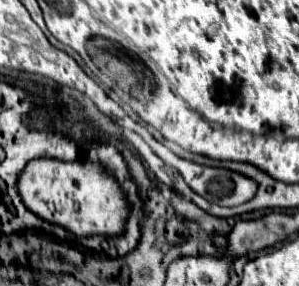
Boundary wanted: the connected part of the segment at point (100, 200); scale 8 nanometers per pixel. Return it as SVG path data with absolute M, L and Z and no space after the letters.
M34 159L22 171L18 189L28 209L40 213L42 219L64 225L76 237L118 235L128 217L128 203L122 197L122 189L118 189L114 177L90 161L62 163L54 159Z

